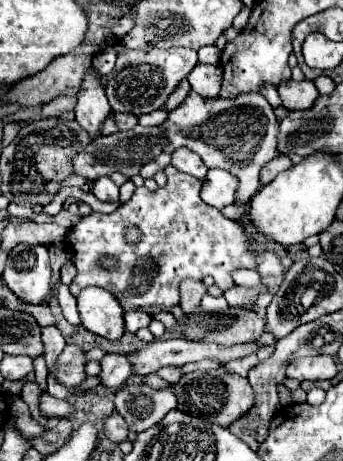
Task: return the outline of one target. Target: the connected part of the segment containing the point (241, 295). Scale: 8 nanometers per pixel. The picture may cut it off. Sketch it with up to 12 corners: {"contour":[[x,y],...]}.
{"contour":[[234,286],[224,292],[230,306],[244,308],[260,294],[256,288]]}

